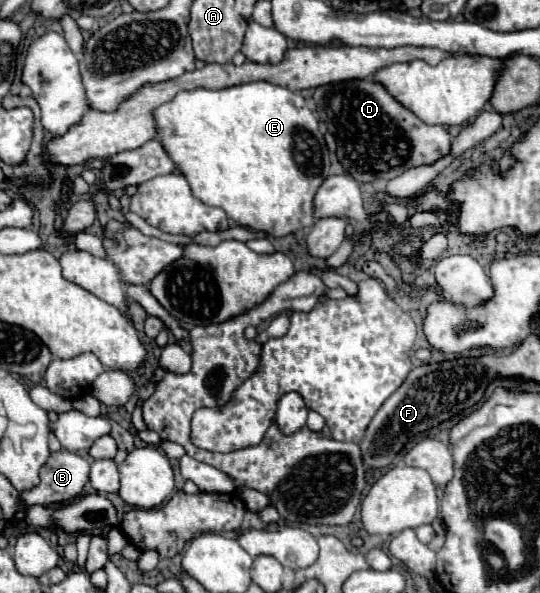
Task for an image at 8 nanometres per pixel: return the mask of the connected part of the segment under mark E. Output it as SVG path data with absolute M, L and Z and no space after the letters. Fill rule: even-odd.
M250 82L250 84L240 84L240 86L232 86L232 88L222 88L222 90L194 88L190 92L178 92L178 96L174 96L172 102L158 106L154 110L154 124L156 124L156 140L166 148L166 154L170 156L170 160L174 160L176 168L186 176L194 196L208 206L222 208L228 214L228 218L232 218L240 226L256 230L256 232L266 232L272 236L288 236L288 234L308 228L316 222L312 200L314 200L316 190L324 182L324 178L330 174L330 154L328 154L328 148L324 142L324 136L318 130L318 120L316 120L314 112L306 106L306 100L298 92L292 92L288 88L282 88L282 86L276 86L270 82Z

